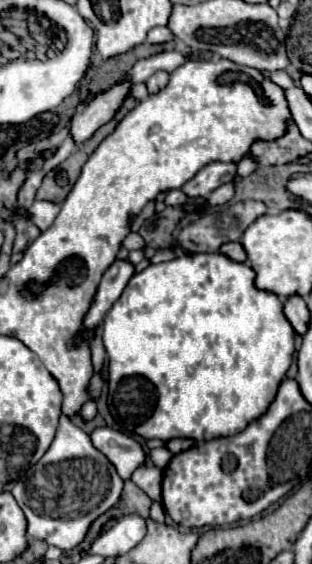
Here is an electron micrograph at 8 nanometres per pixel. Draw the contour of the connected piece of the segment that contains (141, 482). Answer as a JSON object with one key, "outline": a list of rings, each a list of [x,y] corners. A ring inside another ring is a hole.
{"outline":[[[139,466],[133,474],[131,480],[151,498],[159,500],[161,498],[161,480],[163,480],[163,470],[157,466]]]}

